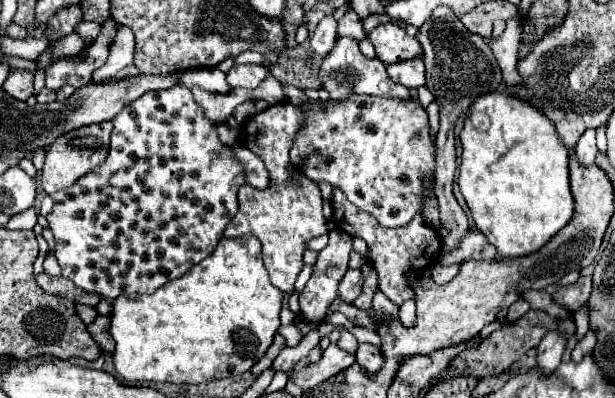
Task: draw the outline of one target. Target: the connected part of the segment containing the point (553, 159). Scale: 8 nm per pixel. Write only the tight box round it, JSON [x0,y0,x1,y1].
[458,93,574,259]

